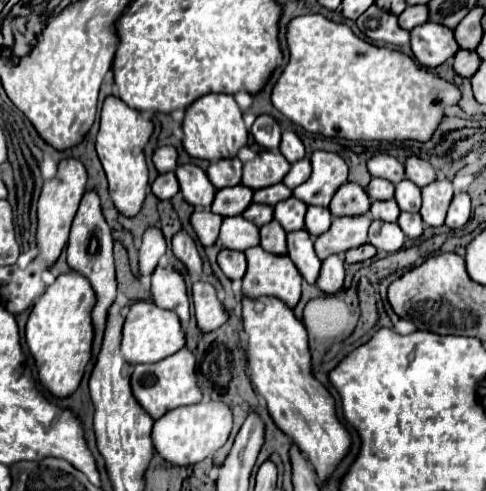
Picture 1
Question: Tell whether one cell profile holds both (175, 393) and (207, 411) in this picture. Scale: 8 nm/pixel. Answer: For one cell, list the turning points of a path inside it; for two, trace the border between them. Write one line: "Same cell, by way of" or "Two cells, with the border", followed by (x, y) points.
Two cells, with the border (154, 421), (175, 408), (199, 404), (203, 397)

